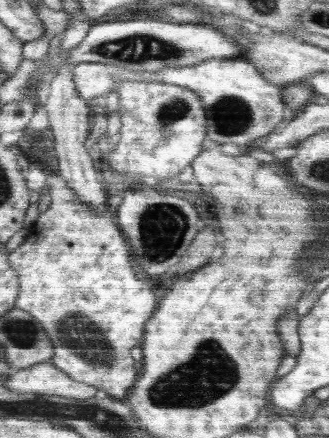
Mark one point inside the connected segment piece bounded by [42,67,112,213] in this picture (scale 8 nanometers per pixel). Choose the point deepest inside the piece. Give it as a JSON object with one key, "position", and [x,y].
{"position":[67,114]}

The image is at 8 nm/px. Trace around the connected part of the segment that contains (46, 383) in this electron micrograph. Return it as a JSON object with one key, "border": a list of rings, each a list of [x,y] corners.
{"border":[[[50,362],[15,371],[3,386],[8,391],[38,393],[88,400],[96,396],[96,386],[77,382],[57,365]]]}

